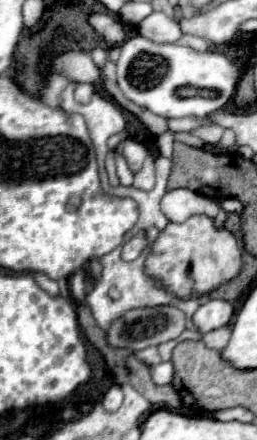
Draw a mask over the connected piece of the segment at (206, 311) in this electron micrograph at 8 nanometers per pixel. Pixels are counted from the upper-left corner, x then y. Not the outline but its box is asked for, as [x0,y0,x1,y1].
[193,299,235,333]

